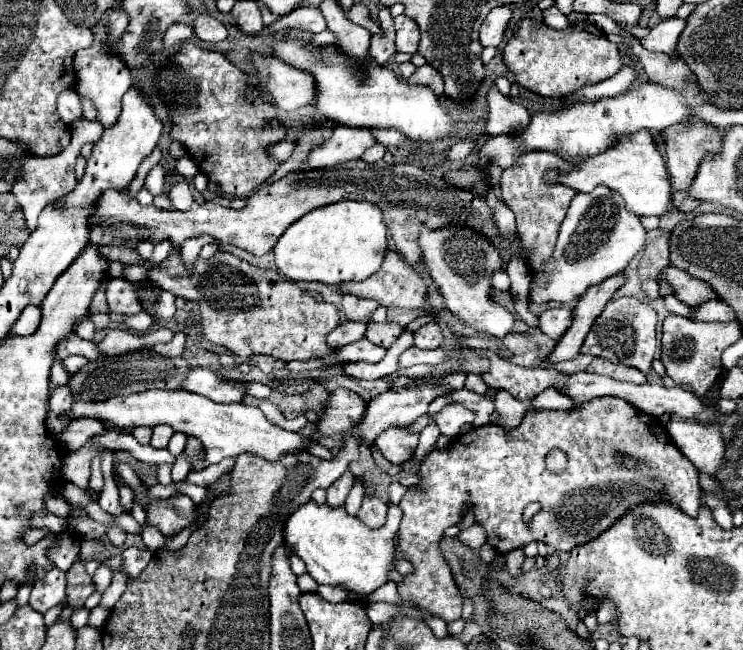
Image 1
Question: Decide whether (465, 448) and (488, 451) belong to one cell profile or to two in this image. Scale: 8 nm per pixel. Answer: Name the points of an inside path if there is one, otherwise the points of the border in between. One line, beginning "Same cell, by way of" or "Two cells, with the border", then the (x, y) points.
Same cell, by way of (477, 452)

